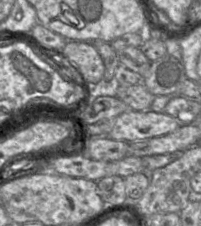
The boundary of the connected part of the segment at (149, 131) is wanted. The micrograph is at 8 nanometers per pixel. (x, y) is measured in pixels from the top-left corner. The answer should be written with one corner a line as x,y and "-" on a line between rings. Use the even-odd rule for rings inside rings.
129,110
116,118
107,136
114,140
133,142
166,135
179,126
175,118
164,112

